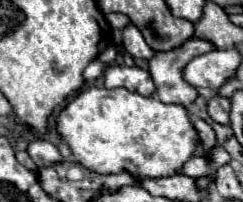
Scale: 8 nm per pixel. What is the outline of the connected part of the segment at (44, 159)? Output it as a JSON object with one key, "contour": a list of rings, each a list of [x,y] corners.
{"contour":[[[35,139],[35,141],[31,141],[31,143],[27,145],[27,153],[29,153],[29,157],[35,161],[37,167],[49,167],[49,165],[53,165],[53,163],[63,161],[59,149],[57,149],[55,145],[47,143],[45,139]]]}

